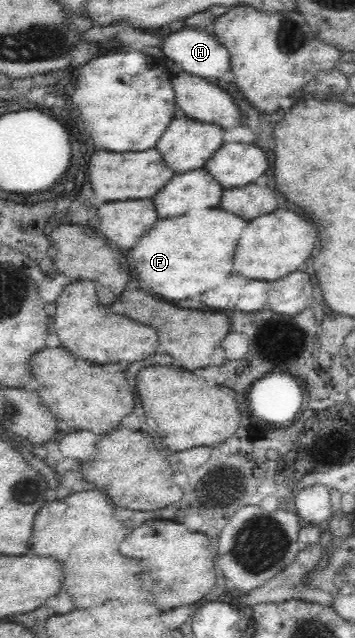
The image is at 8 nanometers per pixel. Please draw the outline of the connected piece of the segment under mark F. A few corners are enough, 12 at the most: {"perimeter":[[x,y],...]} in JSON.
{"perimeter":[[158,220],[128,252],[142,290],[184,300],[230,276],[246,222]]}

